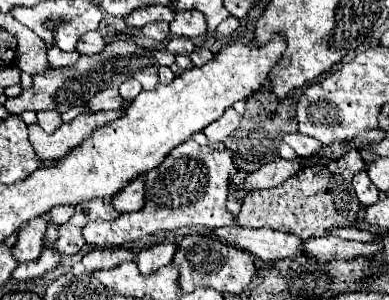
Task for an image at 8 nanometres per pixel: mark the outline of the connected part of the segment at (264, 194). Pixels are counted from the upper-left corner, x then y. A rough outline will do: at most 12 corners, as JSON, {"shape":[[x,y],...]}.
{"shape":[[358,151],[250,193],[242,227],[356,227]]}

